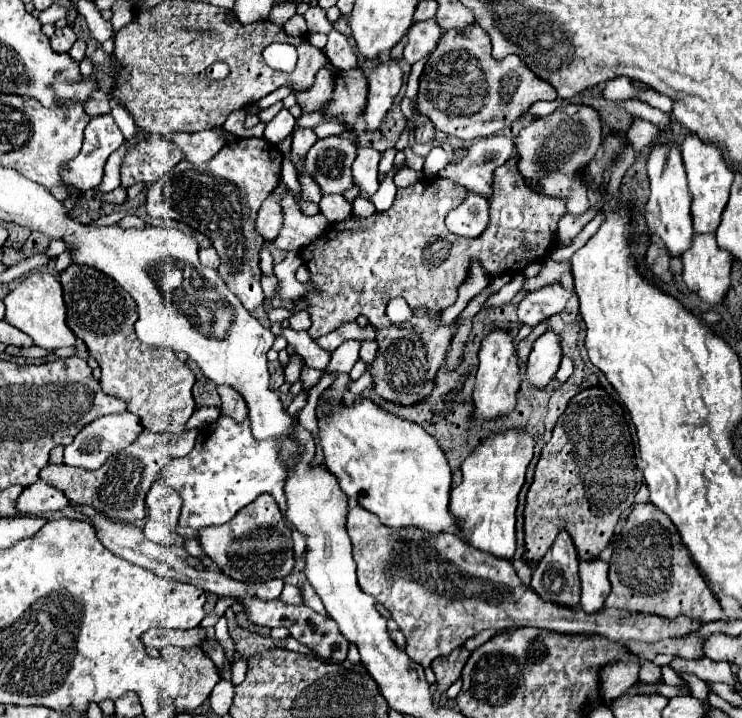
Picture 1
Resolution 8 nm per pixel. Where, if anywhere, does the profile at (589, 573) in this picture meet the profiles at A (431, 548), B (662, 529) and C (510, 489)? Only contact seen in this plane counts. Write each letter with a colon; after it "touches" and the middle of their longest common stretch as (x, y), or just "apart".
A: touches (590, 613)
B: touches (610, 586)
C: apart

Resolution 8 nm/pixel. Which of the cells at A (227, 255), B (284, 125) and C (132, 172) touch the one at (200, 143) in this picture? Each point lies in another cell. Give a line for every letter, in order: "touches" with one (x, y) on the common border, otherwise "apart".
A: touches (208, 160)
B: apart
C: touches (180, 148)

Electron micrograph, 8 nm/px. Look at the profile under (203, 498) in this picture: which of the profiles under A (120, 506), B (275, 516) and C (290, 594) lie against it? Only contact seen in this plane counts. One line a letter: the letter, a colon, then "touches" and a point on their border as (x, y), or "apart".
A: touches (187, 453)
B: touches (273, 500)
C: apart

